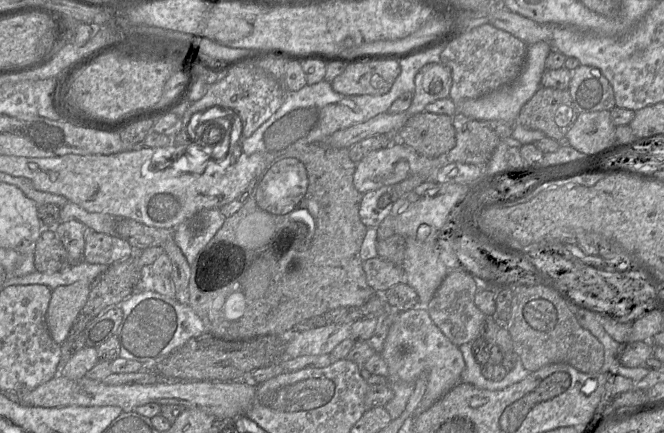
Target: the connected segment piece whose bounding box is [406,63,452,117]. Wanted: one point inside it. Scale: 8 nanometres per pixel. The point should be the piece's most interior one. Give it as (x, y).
(433, 82)

